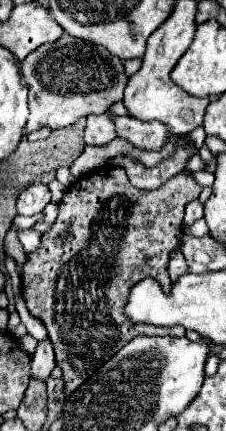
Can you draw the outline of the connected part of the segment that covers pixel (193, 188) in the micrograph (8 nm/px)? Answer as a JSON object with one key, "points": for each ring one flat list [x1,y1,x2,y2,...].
{"points":[[104,167,90,177,78,179,58,203,58,217,50,231,42,235,40,249,26,255,22,265,22,295,28,311,48,329,48,337,56,351,56,365,60,365,64,371,62,377,66,381,66,395,78,389,86,381,88,373,94,373,134,337,158,337,164,331,164,327,144,323,132,325,122,315,122,297,126,299,132,285,146,277,154,277,164,289,170,285,168,255,180,245,184,207,186,203,198,199,202,187,186,173,172,177,168,183,170,185,164,185,156,191,136,189,128,181,128,175,122,167]]}

